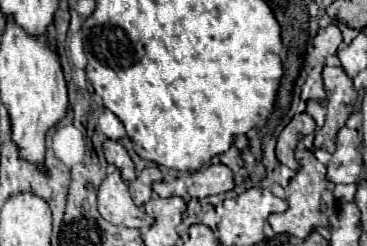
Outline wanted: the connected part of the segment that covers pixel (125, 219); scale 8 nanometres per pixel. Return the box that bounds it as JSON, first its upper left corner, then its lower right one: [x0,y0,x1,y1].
[98,168,154,228]

